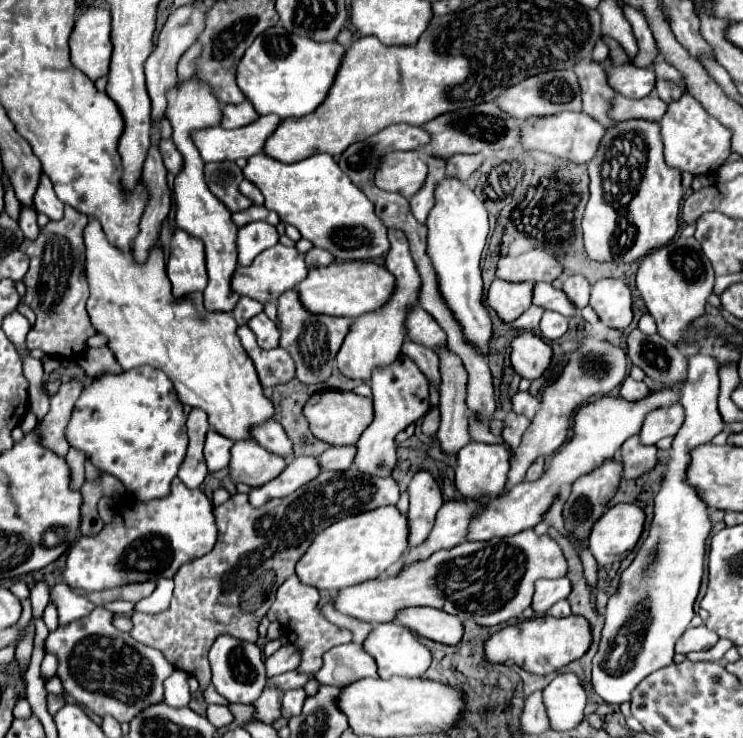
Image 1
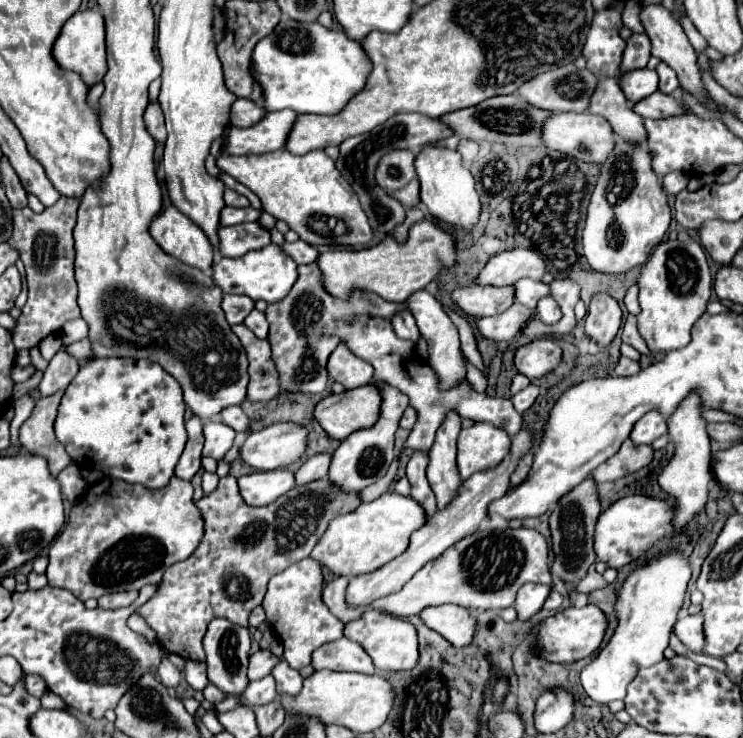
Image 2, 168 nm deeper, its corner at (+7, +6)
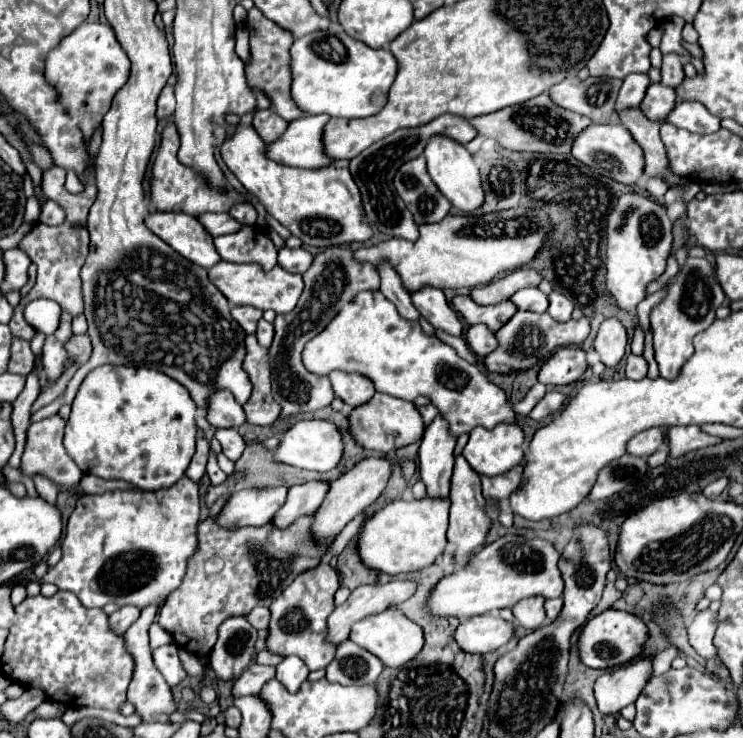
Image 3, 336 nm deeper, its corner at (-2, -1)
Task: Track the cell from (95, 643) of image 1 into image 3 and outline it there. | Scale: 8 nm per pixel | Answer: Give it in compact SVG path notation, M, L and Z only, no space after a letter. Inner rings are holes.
M60 590L60 592L56 592L56 594L50 596L50 598L46 598L46 596L42 596L42 594L38 594L38 596L34 596L34 598L28 596L22 604L16 606L16 620L14 620L14 624L12 624L12 628L10 628L10 634L8 634L8 638L6 638L6 648L4 648L4 654L2 654L2 670L4 670L4 674L6 674L8 678L16 680L16 682L22 684L22 686L44 690L46 696L48 696L50 700L54 700L54 702L62 702L62 704L66 704L66 706L76 706L76 708L80 708L80 706L92 706L92 708L104 708L104 710L114 710L114 712L118 712L120 706L126 702L126 690L128 690L128 684L130 684L132 674L134 674L134 658L132 658L132 654L126 650L124 638L110 628L108 616L106 616L102 610L84 608L84 606L80 604L80 600L78 600L72 592L62 592L62 590Z

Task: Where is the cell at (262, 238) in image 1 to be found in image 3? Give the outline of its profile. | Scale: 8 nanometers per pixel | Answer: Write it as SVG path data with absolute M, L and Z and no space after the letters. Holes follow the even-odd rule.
M244 226L242 230L226 236L214 238L216 250L226 262L254 262L260 264L264 270L270 270L276 266L276 246L256 226Z

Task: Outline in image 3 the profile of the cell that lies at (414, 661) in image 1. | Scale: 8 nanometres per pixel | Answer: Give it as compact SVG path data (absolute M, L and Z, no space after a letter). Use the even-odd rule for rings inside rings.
M388 608L382 614L374 614L368 616L366 620L360 620L352 626L350 632L350 640L356 642L358 646L366 648L368 652L372 652L374 656L378 656L382 660L384 666L388 668L404 668L410 660L414 660L420 650L424 648L424 636L422 636L422 628L418 624L414 624L412 620L408 620L400 610L396 608Z

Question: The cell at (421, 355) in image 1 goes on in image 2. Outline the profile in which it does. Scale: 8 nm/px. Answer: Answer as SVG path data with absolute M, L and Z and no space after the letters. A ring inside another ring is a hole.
M403 309L401 313L395 313L395 317L391 319L391 323L393 323L393 329L395 329L395 333L397 333L399 337L411 339L413 343L417 343L417 339L419 339L419 329L417 329L415 319L413 319L413 315L411 315L409 309Z

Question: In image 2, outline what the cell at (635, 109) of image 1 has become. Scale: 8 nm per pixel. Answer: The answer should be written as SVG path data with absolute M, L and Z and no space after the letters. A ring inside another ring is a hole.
M661 91L649 95L647 99L639 101L633 105L633 111L637 111L641 117L651 117L651 119L663 119L663 117L677 117L683 115L687 109L683 107L681 101L673 99L671 95L665 95Z

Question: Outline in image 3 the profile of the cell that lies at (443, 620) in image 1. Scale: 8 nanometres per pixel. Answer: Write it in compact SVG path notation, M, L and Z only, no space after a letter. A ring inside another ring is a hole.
M490 614L472 616L462 620L454 630L456 644L470 654L488 654L504 644L508 644L514 636L514 624L502 618L494 618Z

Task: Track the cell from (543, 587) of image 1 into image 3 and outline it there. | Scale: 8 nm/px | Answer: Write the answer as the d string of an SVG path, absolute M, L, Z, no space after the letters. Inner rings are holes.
M530 596L526 600L520 600L514 608L514 618L518 626L526 630L536 630L546 622L546 610L544 610L544 598L542 596Z

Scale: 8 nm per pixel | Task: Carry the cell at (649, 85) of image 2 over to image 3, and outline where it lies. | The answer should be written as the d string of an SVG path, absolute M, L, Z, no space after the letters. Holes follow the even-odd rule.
M654 82L648 86L644 100L640 102L640 110L656 122L662 122L664 116L674 108L676 104L676 92L670 86L664 86L660 82Z

